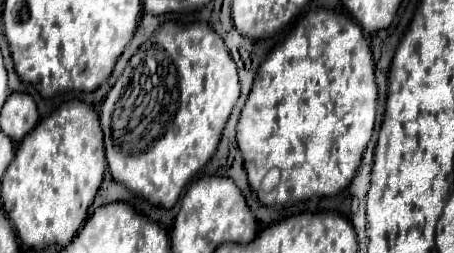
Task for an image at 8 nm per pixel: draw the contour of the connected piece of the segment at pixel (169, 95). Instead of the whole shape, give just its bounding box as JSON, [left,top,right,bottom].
[101,23,239,207]

